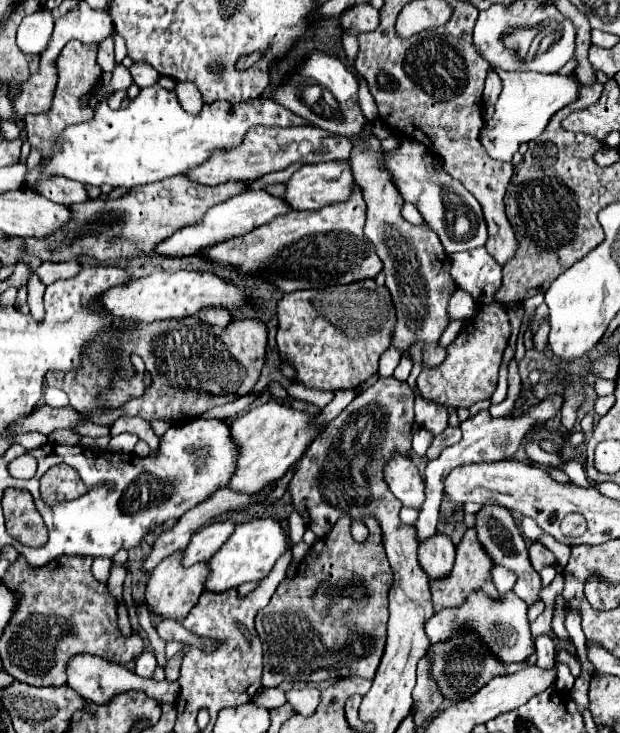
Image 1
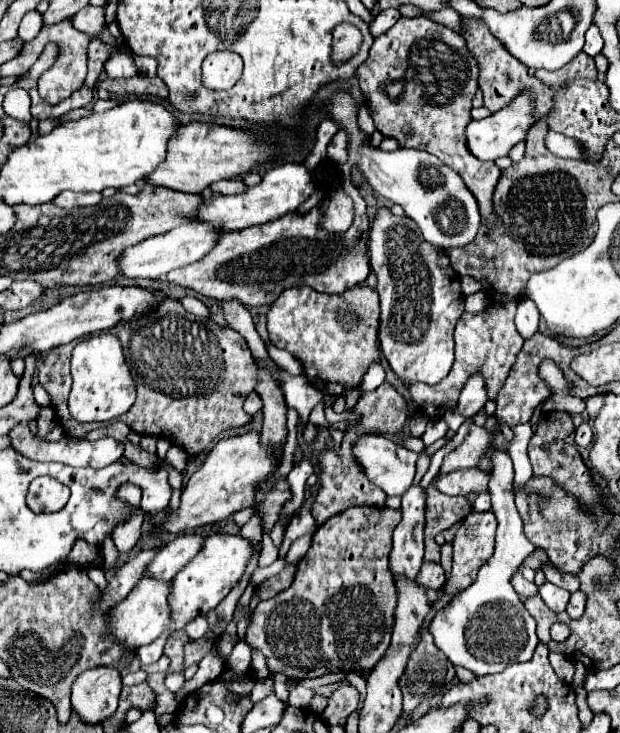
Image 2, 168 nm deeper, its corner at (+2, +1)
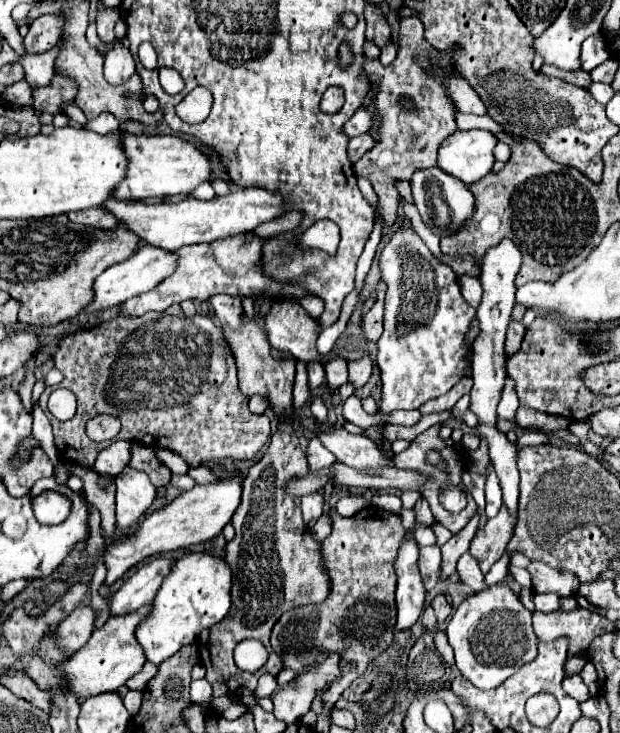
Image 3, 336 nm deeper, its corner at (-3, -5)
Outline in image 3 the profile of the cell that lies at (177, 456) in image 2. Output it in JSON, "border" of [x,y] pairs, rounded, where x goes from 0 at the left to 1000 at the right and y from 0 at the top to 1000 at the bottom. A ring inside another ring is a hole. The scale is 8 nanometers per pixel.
{"border":[[[321,636],[321,638],[305,638],[305,644],[302,644],[318,660],[337,660],[337,658],[344,658],[347,655],[347,647],[337,641],[337,638],[331,638],[331,636]]]}

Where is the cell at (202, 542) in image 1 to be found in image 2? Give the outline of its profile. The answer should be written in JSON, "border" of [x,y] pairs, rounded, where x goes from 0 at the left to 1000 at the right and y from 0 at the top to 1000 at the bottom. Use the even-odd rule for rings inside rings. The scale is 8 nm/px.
{"border":[[[319,729],[284,731],[277,739],[255,750],[248,764],[235,772],[232,786],[239,783],[252,791],[277,791],[281,783],[287,783],[287,778],[294,778],[294,772],[300,772],[300,767],[306,767],[319,756],[326,742],[329,734]]]}

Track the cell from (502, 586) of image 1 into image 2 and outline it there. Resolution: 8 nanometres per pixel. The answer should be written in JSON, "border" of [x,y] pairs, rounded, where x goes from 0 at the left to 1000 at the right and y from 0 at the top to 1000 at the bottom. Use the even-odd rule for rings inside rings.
{"border":[[[832,780],[832,783],[829,783],[829,789],[826,789],[826,797],[829,797],[829,802],[832,802],[832,808],[835,808],[839,813],[848,813],[848,816],[855,816],[855,813],[868,810],[868,799],[865,799],[861,794],[852,794],[852,791],[845,791],[845,786],[842,786],[839,780]]]}

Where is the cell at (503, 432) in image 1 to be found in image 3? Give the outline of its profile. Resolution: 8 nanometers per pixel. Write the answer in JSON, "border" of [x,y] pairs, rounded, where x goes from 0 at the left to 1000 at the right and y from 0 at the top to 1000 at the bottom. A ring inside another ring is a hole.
{"border":[[[656,723],[637,761],[640,780],[640,859],[663,857],[685,824],[685,799],[673,775],[676,742],[669,737],[669,723]]]}

